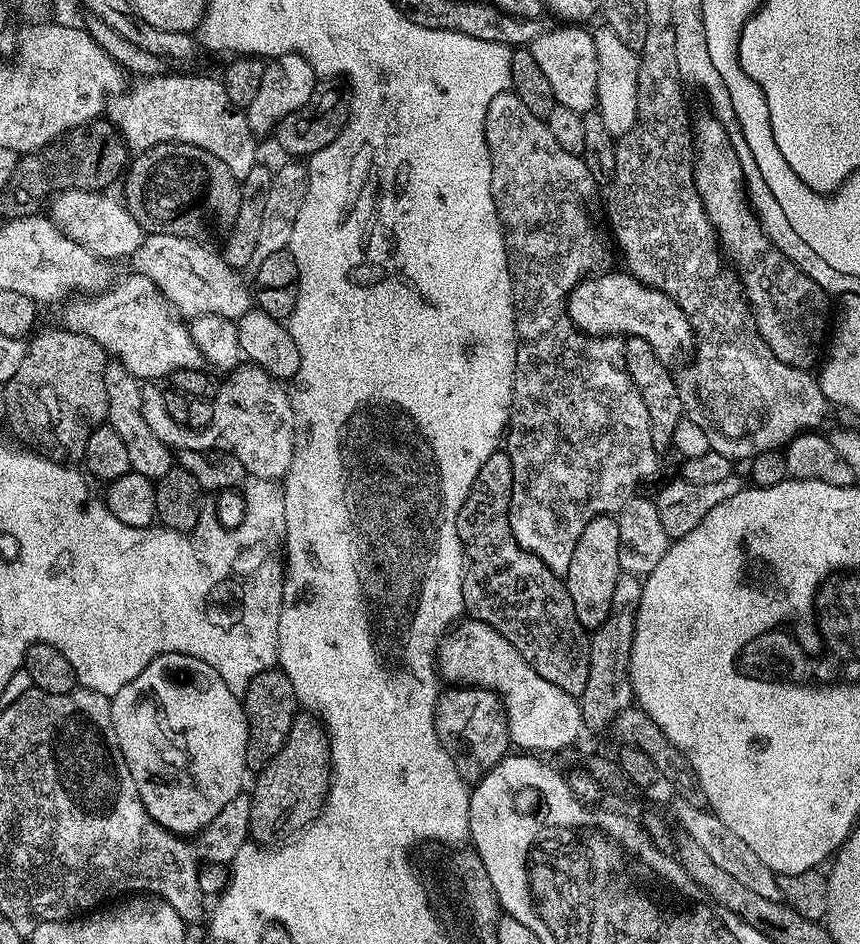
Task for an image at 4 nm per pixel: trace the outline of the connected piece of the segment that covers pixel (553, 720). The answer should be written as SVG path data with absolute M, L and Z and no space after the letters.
M464 618L448 629L436 648L436 670L441 681L452 686L488 688L504 701L504 717L508 720L508 739L517 749L528 754L560 752L568 748L582 733L580 701L558 690L554 682L546 682L486 622Z

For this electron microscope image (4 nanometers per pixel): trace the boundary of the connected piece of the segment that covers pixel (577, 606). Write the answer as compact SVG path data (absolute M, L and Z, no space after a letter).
M615 515L596 516L586 522L586 530L578 534L578 546L574 546L574 558L570 558L570 570L566 574L568 593L574 602L574 614L578 614L578 622L586 630L594 630L606 622L606 614L610 614L610 598L614 594L614 582L620 577L620 559L618 558L618 519Z

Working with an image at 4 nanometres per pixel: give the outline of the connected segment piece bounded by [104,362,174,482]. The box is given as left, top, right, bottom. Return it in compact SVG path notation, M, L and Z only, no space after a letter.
M115 362L104 365L104 377L106 378L106 394L108 395L108 418L107 423L112 425L114 430L118 430L122 442L126 445L126 451L130 454L130 466L132 471L150 478L153 482L166 478L174 466L173 449L166 447L162 442L158 442L146 423L146 417L142 414L142 390L141 381L136 379L126 366Z

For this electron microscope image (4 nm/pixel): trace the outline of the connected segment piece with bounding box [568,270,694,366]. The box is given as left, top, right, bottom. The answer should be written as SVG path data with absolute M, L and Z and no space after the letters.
M601 271L580 281L568 296L568 317L579 332L588 336L618 336L627 338L642 338L642 342L650 342L654 354L664 364L675 365L675 360L683 361L693 351L694 337L688 316L666 294L657 288L646 286L641 280L635 280L627 271L608 272Z

